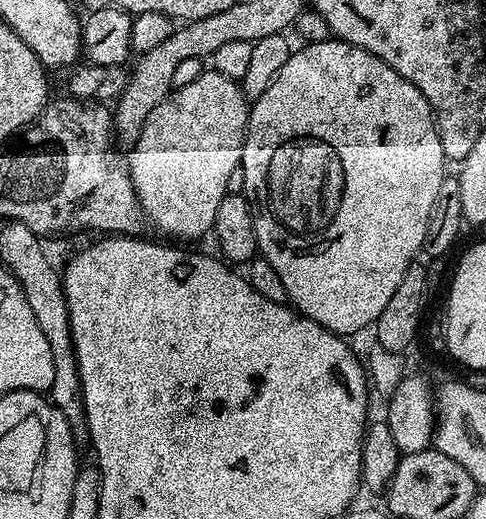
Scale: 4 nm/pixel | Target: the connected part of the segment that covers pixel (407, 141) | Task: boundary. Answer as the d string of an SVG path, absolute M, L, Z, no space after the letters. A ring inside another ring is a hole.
M339 39L327 40L316 41L313 45L304 45L301 49L299 46L292 52L290 59L286 59L286 67L282 67L282 71L278 71L274 83L270 83L270 87L266 87L266 95L262 95L256 101L251 102L248 114L248 128L244 130L244 154L240 156L240 168L244 170L243 194L248 198L252 208L254 231L256 232L256 248L259 256L265 257L270 263L270 267L274 267L274 271L278 271L283 285L286 286L288 301L294 306L296 312L303 317L309 317L314 323L318 323L324 329L329 329L331 333L349 335L348 333L362 332L367 325L368 328L375 326L378 315L382 315L382 307L386 307L386 303L390 303L390 295L394 295L394 290L398 288L398 283L402 283L402 275L406 275L406 271L417 260L416 252L419 254L423 250L426 231L430 223L430 207L434 207L434 199L438 195L438 187L442 187L442 179L446 175L446 169L444 169L446 158L442 151L440 133L436 129L436 118L432 116L432 109L426 103L422 91L418 91L418 87L414 87L414 83L402 79L402 75L398 75L398 71L394 71L394 67L382 63L382 59L370 55L370 51L366 51L362 47L354 47L350 43Z

